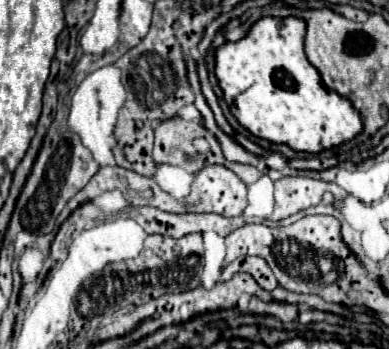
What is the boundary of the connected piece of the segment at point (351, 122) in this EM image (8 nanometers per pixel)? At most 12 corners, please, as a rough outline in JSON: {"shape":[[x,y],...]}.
{"shape":[[261,18],[215,52],[253,136],[317,154],[363,132],[303,50],[305,22]]}

